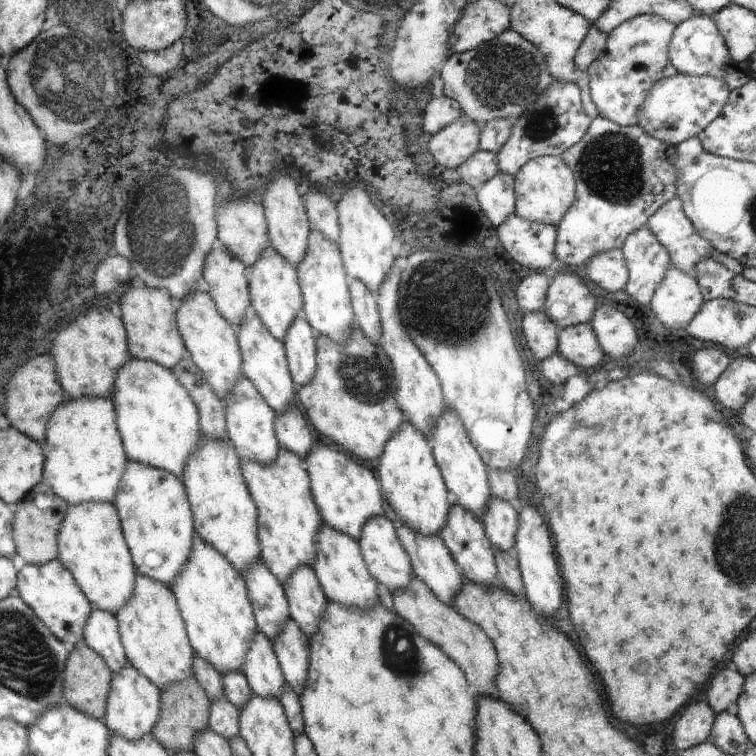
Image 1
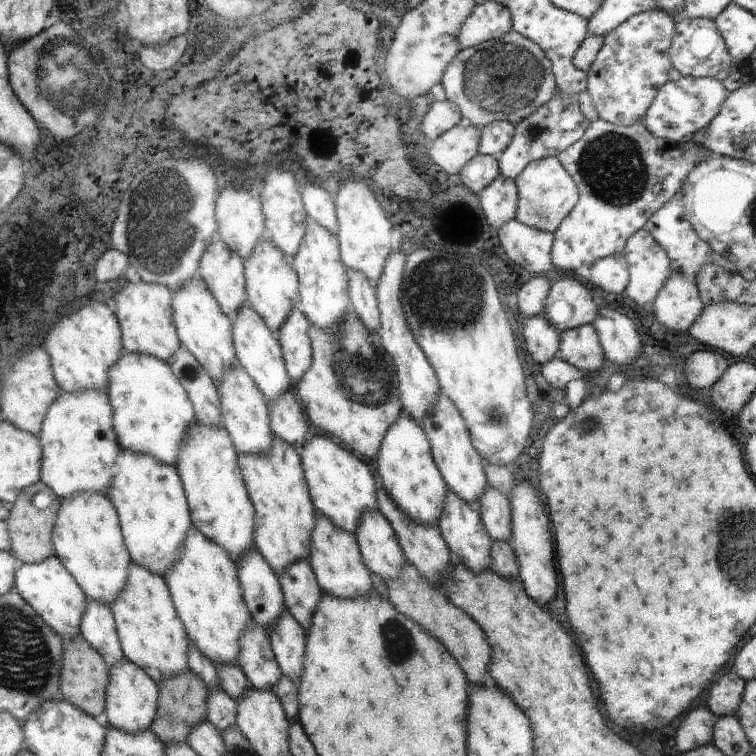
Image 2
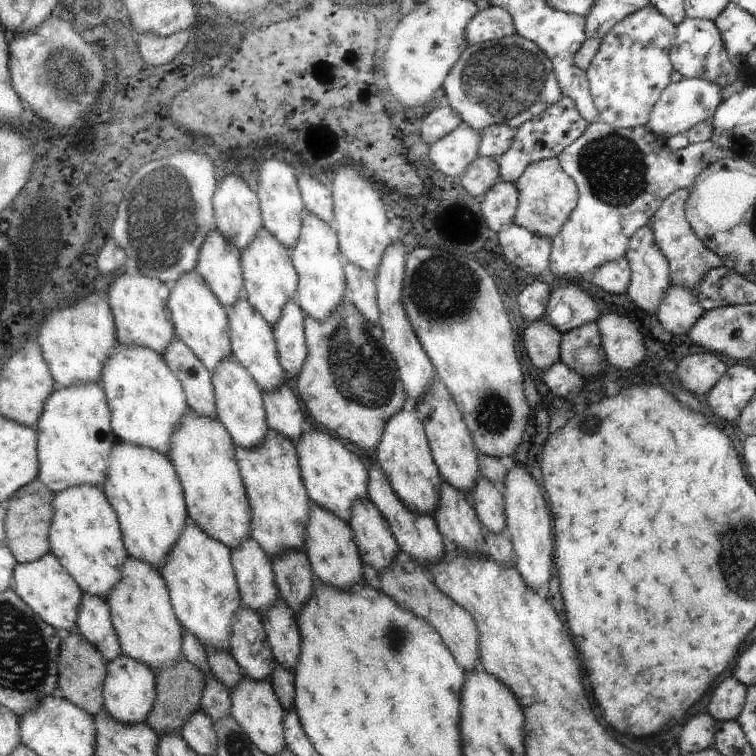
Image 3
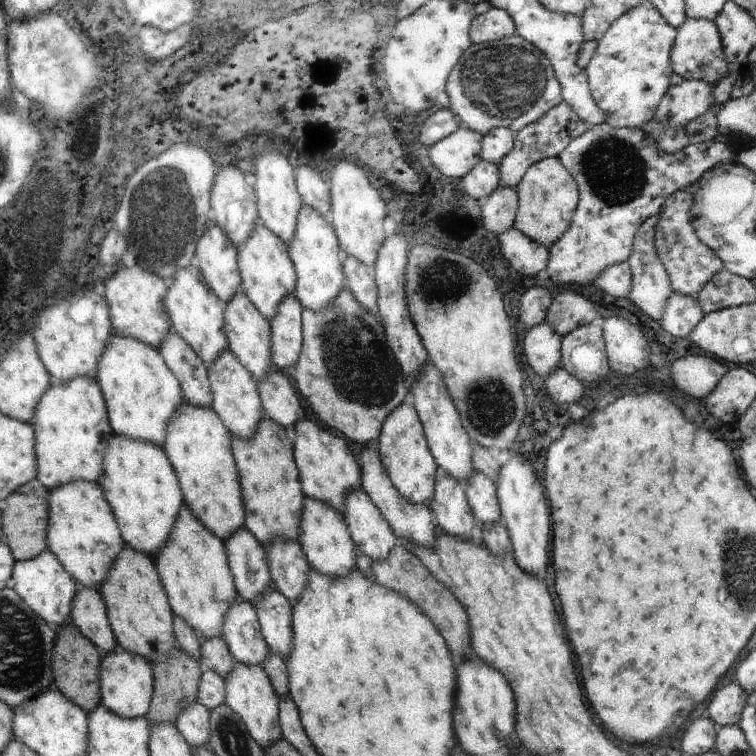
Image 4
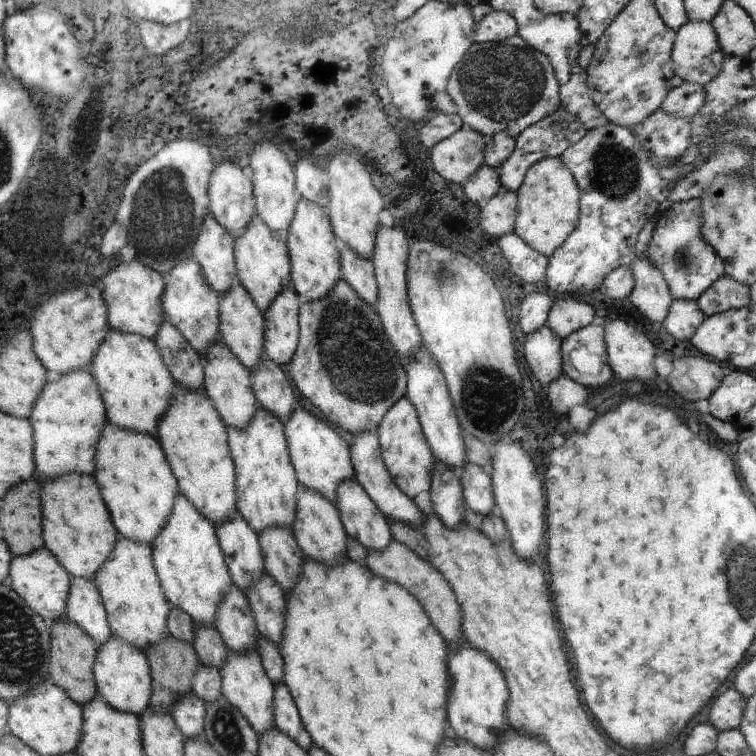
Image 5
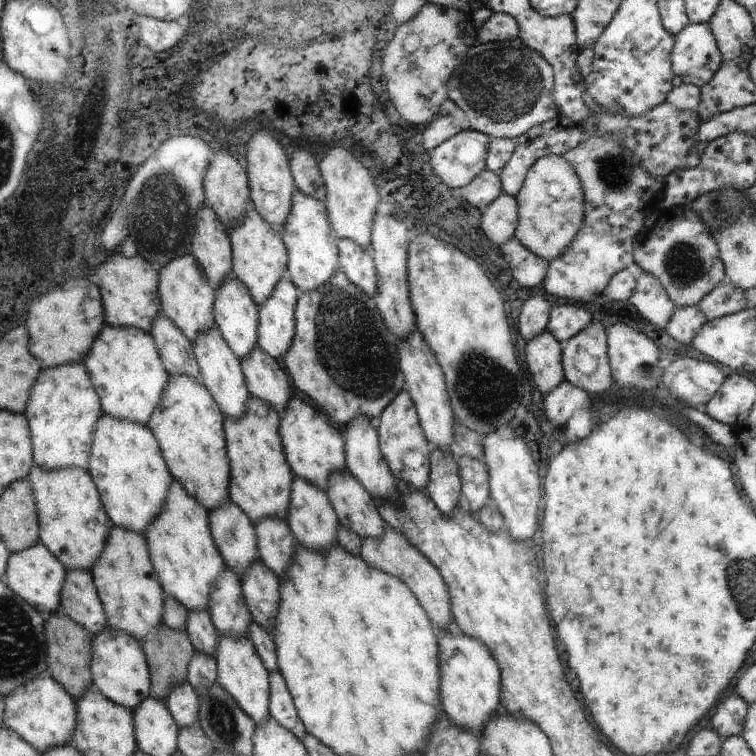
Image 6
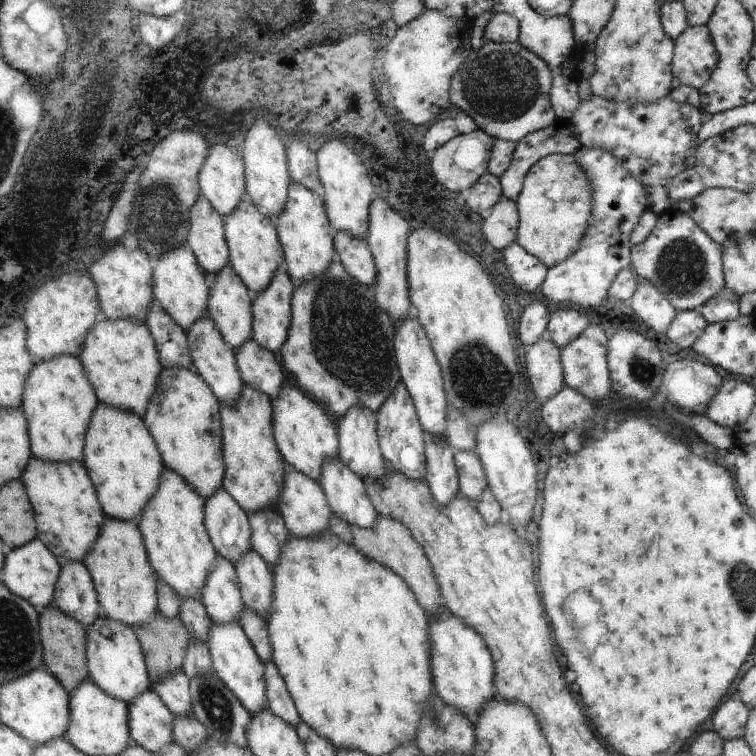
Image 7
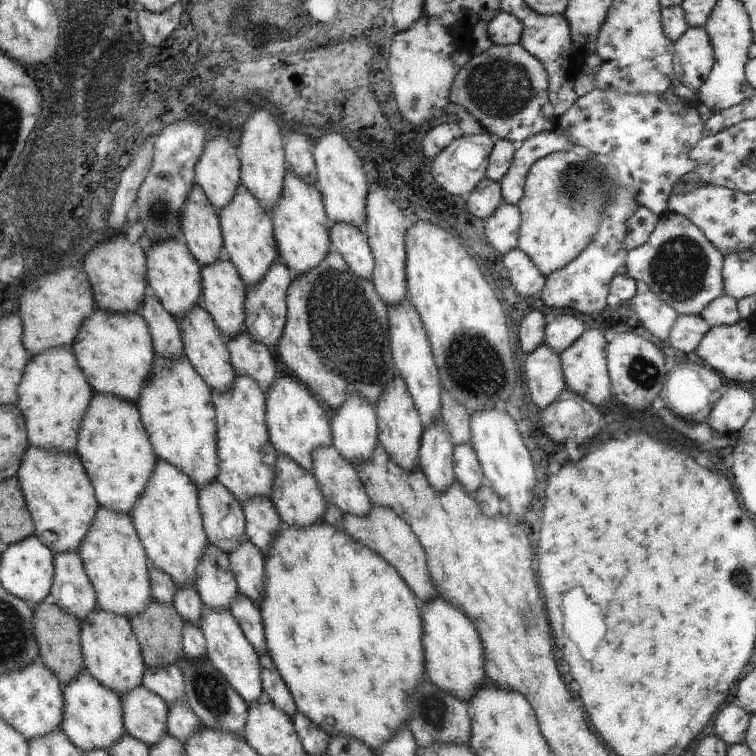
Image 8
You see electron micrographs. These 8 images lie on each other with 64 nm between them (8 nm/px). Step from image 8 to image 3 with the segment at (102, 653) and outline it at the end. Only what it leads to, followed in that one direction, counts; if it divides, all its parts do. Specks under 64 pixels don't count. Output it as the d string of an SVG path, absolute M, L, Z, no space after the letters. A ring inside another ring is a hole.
M121 652L120 656L116 656L114 660L106 661L102 696L104 696L104 708L107 716L110 716L112 720L126 724L126 726L144 724L148 720L154 700L156 700L155 675L146 664L136 662Z

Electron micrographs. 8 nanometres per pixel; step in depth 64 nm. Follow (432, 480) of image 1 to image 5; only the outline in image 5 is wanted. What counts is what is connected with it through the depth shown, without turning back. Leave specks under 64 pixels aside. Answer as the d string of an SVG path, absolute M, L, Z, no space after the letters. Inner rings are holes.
M407 396L400 398L394 406L390 406L390 410L384 414L384 418L376 428L376 434L381 448L382 460L392 476L392 482L411 499L416 498L420 492L428 492L435 457L425 439L417 410Z

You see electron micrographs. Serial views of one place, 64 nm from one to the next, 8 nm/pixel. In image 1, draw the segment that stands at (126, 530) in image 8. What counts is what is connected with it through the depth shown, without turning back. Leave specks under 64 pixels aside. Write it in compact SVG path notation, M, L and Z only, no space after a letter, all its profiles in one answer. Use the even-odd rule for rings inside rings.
M136 572L134 592L130 600L115 614L118 632L128 660L142 676L146 676L161 692L174 682L182 682L194 677L195 650L190 644L186 625L176 604L170 587L150 580Z

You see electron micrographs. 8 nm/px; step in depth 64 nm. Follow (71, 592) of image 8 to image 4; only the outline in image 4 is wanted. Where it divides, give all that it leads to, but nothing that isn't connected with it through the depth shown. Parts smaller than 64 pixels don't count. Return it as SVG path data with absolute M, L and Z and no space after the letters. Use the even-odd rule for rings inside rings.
M79 586L75 597L72 623L103 654L110 653L116 646L104 598L98 590Z

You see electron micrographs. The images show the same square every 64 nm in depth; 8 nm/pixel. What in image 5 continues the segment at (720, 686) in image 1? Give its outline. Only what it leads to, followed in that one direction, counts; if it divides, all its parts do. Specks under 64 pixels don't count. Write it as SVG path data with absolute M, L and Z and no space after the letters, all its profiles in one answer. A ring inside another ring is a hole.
M734 688L726 690L718 698L714 698L712 708L708 712L709 723L717 732L730 732L739 730L744 710L746 710L747 698Z

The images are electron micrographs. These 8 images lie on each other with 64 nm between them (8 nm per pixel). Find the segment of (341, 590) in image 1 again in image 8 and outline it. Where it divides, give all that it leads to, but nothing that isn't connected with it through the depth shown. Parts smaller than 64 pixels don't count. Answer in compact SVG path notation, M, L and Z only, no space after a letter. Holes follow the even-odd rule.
M278 452L276 480L274 480L274 488L272 488L270 499L280 518L287 526L294 526L294 528L304 526L304 528L308 528L308 526L312 526L316 522L324 521L327 500L322 494L320 484L318 484L312 473L300 468L294 460L284 456L282 452Z

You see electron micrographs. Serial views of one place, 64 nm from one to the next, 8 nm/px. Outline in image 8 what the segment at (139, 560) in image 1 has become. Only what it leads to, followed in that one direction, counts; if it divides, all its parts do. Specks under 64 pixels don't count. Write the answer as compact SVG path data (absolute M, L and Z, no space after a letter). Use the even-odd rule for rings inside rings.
M92 390L90 406L86 408L80 422L75 454L88 472L99 506L128 515L136 500L144 494L158 457L150 444L136 405L116 396L98 394L96 390Z

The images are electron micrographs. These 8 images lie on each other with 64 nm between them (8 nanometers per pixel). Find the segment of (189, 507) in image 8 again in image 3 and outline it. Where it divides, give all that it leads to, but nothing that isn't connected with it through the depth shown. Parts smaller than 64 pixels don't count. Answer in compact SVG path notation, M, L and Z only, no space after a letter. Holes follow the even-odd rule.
M188 516L178 542L166 556L159 572L166 583L174 614L183 628L202 642L207 653L216 650L229 652L232 624L243 606L230 560L230 549L208 536Z

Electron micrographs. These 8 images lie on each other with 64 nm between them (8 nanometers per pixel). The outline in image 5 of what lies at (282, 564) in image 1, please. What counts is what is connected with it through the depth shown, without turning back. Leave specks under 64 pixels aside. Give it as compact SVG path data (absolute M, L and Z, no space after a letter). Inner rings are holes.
M256 404L256 412L244 430L226 425L228 448L236 472L236 508L256 534L262 534L270 526L292 529L296 518L296 492L298 477L284 436L284 422L262 406Z

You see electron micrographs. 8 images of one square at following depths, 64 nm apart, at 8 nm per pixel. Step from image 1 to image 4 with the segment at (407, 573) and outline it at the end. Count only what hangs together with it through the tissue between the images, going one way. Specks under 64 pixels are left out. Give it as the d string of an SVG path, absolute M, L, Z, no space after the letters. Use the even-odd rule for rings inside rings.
M352 490L344 494L342 516L354 545L372 563L387 560L390 552L400 544L380 510L362 490Z

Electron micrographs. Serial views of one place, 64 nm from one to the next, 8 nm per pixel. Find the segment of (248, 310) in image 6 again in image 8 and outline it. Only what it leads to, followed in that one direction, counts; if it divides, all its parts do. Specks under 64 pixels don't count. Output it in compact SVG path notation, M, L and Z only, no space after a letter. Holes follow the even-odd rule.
M225 255L210 264L201 266L200 276L202 276L202 296L198 306L204 308L221 330L225 338L236 338L238 334L245 332L244 322L244 300L246 300L246 284L240 278L236 267L226 258Z

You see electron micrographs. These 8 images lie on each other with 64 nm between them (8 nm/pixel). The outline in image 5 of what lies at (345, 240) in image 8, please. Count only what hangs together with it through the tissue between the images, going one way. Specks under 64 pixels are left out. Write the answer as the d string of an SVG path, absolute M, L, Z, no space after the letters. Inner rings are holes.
M339 243L341 278L346 280L354 292L368 304L374 305L377 300L377 280L372 260L358 256L348 244Z

